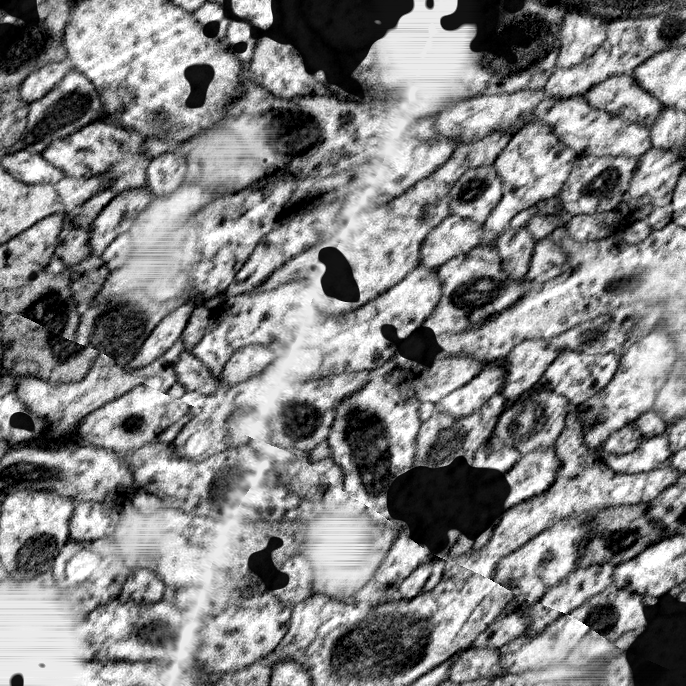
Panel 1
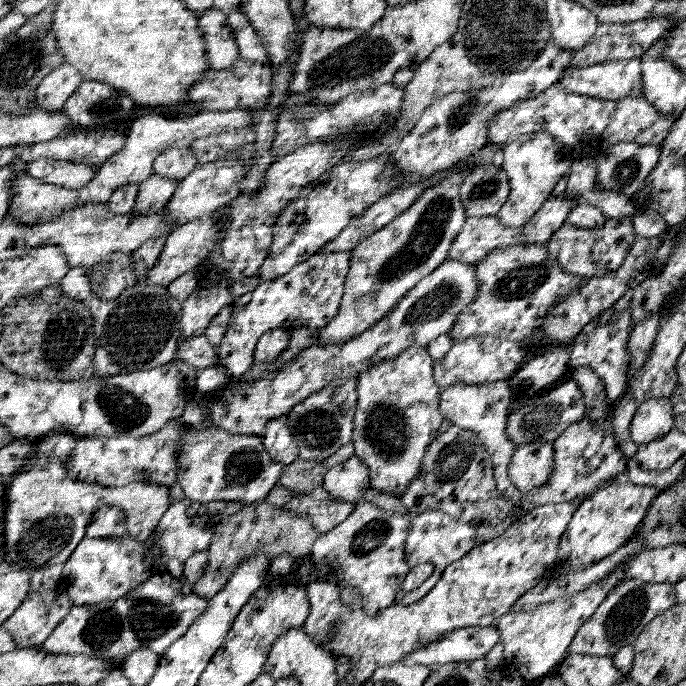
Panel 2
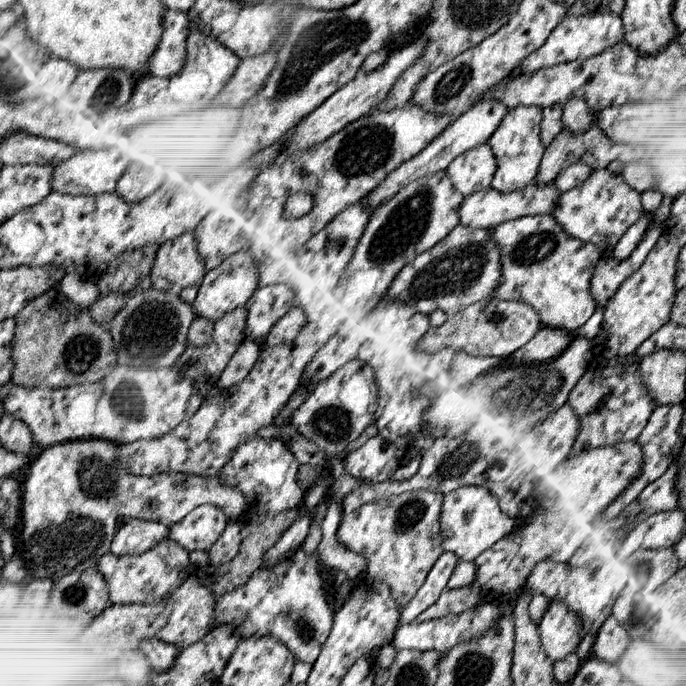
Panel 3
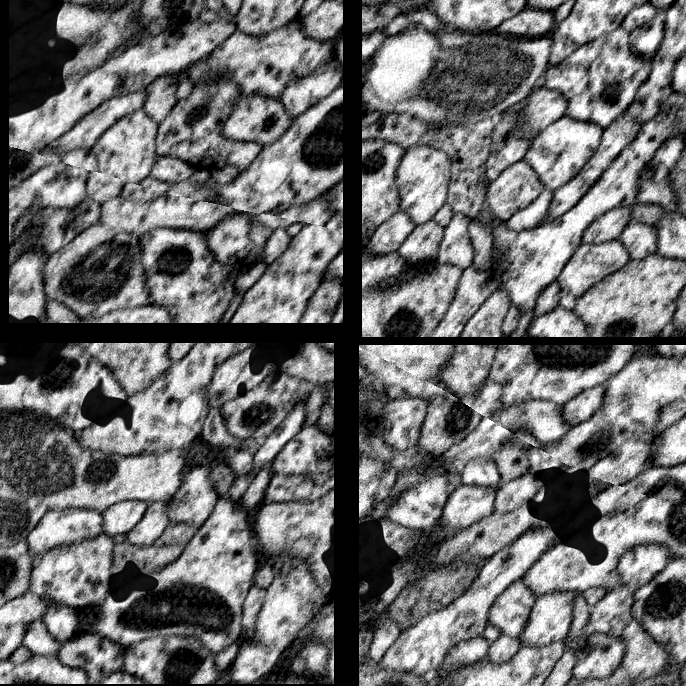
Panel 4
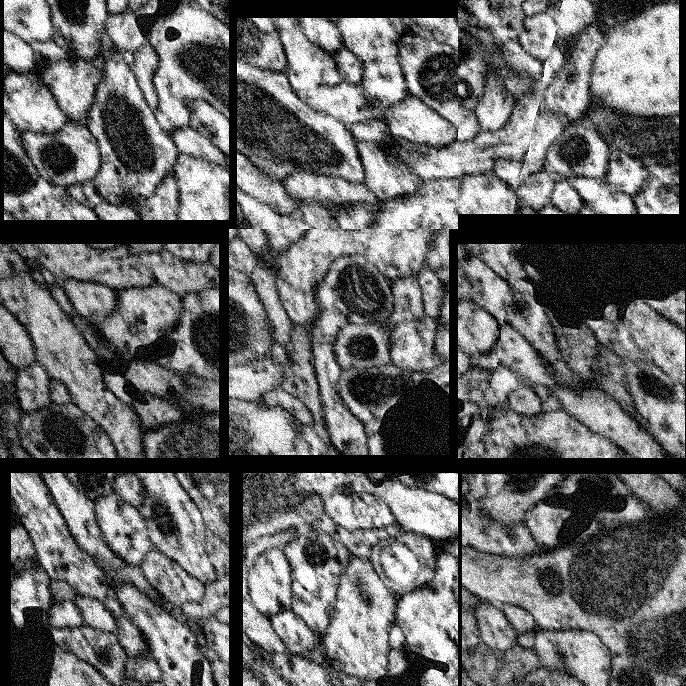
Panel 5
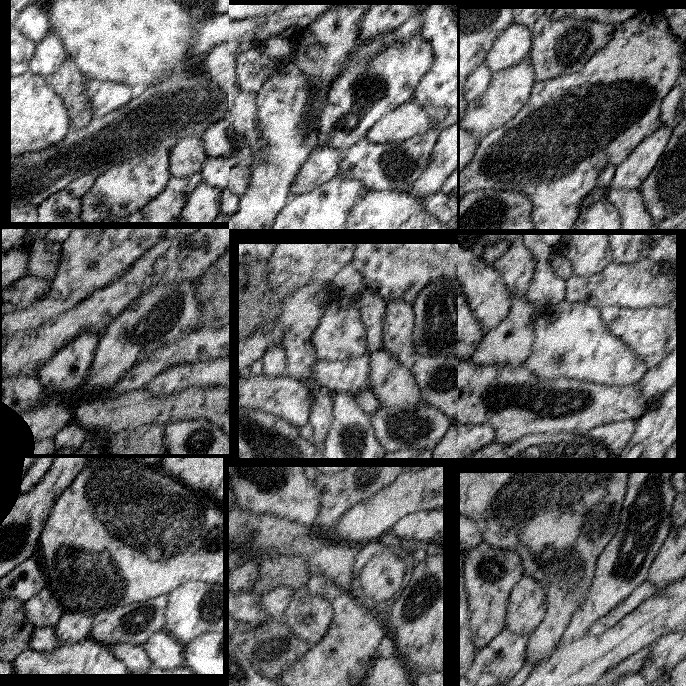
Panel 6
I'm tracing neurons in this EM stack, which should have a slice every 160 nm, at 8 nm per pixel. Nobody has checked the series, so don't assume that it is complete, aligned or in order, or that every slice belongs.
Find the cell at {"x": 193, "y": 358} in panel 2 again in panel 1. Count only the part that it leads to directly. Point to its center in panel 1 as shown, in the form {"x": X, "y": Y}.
{"x": 198, "y": 378}

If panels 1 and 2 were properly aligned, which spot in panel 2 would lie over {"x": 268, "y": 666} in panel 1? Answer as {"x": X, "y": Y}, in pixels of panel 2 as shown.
{"x": 279, "y": 664}

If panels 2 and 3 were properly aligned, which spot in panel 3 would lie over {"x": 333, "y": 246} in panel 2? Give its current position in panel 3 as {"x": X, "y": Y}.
{"x": 330, "y": 225}

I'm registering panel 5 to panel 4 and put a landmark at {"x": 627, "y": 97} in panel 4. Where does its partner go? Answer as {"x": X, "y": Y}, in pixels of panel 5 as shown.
{"x": 69, "y": 477}

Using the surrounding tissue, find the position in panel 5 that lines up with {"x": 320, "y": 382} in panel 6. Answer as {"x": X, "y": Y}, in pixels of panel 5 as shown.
{"x": 479, "y": 368}

